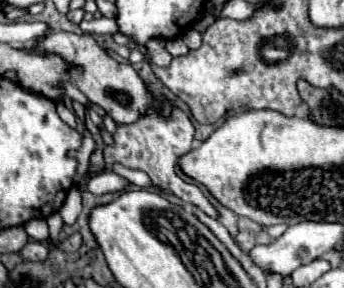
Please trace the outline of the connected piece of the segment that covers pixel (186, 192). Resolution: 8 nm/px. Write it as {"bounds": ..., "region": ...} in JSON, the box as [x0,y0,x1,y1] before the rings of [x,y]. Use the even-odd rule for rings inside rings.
{"bounds":[103,93,217,217],"region":[[[153,93],[157,99],[157,105],[145,109],[145,113],[141,113],[141,117],[135,123],[129,125],[117,125],[117,131],[113,133],[113,145],[103,149],[103,157],[105,157],[105,165],[113,167],[115,163],[121,163],[125,167],[131,169],[139,169],[145,171],[153,185],[175,193],[179,199],[193,203],[197,207],[201,207],[201,211],[205,211],[209,217],[217,217],[213,205],[205,199],[205,195],[201,193],[201,189],[197,185],[187,185],[185,181],[181,181],[175,173],[177,167],[177,157],[191,151],[193,149],[193,135],[195,135],[195,127],[189,119],[189,115],[179,109],[177,105],[173,105],[169,99],[165,99],[159,93]],[[169,105],[171,113],[169,115],[161,115],[161,107]]]}

